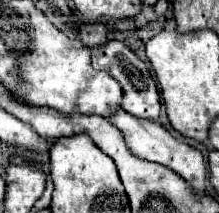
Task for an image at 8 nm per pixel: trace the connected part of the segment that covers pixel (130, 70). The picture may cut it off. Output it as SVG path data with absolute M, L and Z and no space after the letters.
M112 39L106 45L98 47L98 51L94 49L94 69L104 69L108 71L114 79L118 79L118 83L124 89L124 99L122 99L122 109L138 119L148 119L148 121L156 121L160 117L160 97L158 97L158 89L156 83L148 71L148 67L144 65L144 61L140 57L136 57L124 43Z

